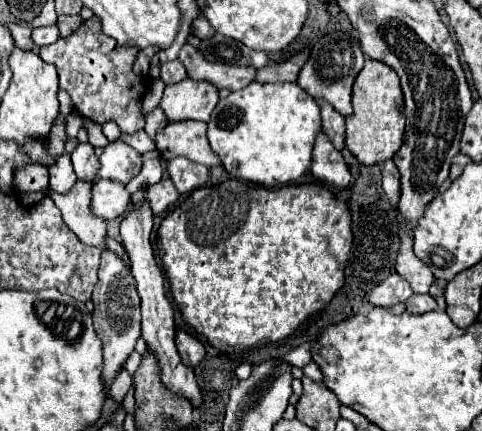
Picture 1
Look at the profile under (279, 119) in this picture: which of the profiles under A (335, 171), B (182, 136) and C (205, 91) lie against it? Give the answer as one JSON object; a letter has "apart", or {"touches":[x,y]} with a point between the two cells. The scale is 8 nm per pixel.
{"A":{"touches":[312,150]},"B":{"touches":[210,145]},"C":{"touches":[212,110]}}

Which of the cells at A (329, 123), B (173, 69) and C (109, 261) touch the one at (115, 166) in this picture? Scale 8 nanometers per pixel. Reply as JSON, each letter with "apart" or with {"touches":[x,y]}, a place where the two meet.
{"A":"apart","B":"apart","C":"apart"}

